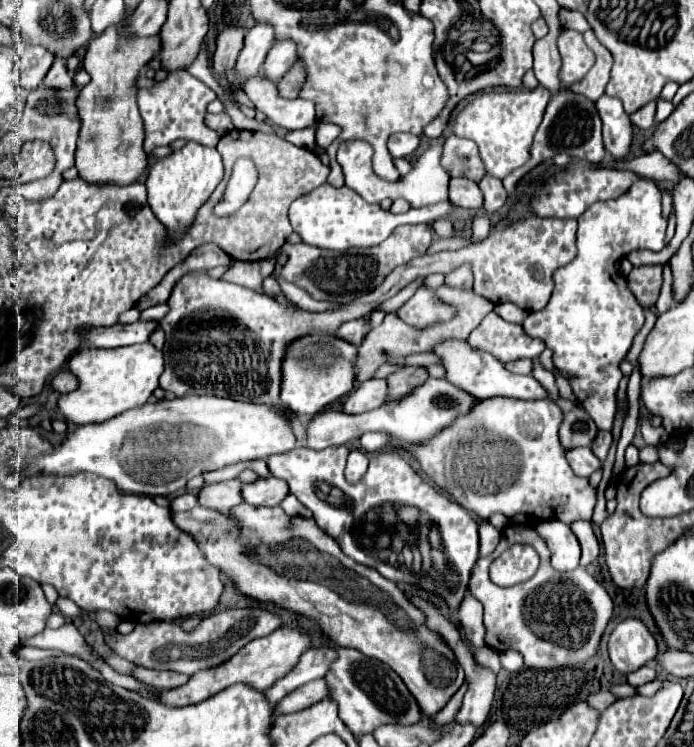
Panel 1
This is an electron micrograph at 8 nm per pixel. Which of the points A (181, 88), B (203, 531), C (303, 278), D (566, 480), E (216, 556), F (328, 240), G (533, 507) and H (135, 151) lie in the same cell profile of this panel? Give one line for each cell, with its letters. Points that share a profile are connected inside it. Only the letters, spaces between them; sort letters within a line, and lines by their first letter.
A
B E
C
D G
F
H

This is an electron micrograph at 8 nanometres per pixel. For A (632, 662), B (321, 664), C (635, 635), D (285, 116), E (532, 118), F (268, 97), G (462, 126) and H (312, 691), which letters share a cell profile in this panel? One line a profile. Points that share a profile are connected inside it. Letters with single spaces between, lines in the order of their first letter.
A C
B
D F
E G
H

